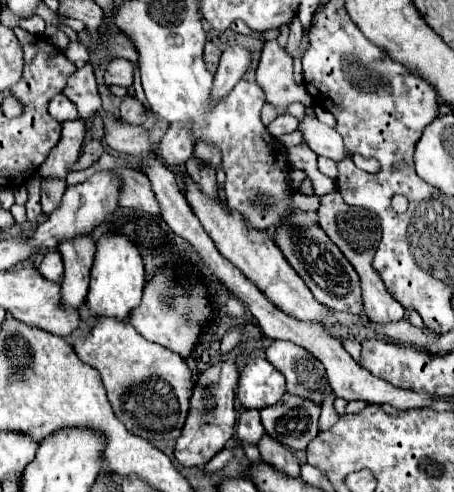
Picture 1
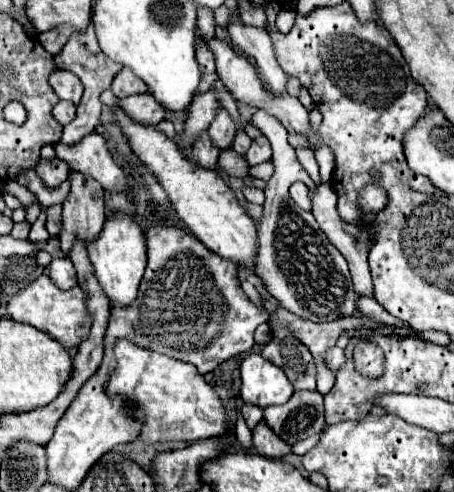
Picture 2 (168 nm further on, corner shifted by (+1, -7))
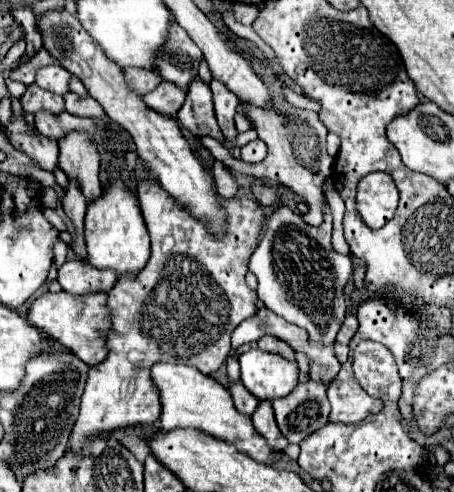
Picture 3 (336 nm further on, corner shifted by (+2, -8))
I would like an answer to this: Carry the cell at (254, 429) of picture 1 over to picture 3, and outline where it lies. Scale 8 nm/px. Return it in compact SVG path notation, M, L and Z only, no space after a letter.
M234 382L230 386L230 392L232 392L232 398L234 398L234 406L240 414L246 414L246 416L252 416L256 406L258 406L258 400L242 386L242 382Z

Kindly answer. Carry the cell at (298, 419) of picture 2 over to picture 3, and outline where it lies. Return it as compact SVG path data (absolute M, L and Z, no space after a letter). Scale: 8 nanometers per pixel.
M318 382L298 384L288 396L274 400L274 416L280 432L292 444L300 444L306 436L328 424L330 404L326 386Z

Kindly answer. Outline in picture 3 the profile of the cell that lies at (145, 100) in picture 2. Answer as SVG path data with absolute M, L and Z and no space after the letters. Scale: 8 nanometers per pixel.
M160 82L156 90L142 96L148 108L164 116L174 116L180 110L184 98L186 98L186 92L172 82Z

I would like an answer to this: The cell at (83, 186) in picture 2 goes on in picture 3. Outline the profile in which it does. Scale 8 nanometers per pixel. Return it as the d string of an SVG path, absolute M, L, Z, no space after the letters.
M80 132L68 134L60 144L60 170L64 174L78 182L86 202L94 202L102 196L102 186L98 180L98 170L100 170L100 158L96 148L88 142L88 136Z

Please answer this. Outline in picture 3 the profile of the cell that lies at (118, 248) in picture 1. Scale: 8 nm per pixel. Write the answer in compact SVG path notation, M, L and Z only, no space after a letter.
M112 182L100 200L92 202L86 212L86 246L88 262L100 270L114 270L118 276L136 276L150 258L150 238L136 196L122 184Z

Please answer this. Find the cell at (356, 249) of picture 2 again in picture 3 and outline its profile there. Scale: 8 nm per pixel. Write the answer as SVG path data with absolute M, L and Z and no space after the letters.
M252 58L252 66L264 78L264 82L268 84L268 88L274 96L274 104L272 104L272 110L246 106L246 104L242 106L242 110L248 114L248 118L256 126L258 138L262 142L266 142L268 156L260 164L247 164L243 160L233 157L220 142L210 136L201 137L200 142L217 161L221 161L230 170L248 174L248 176L260 178L260 180L268 178L268 182L282 184L288 190L292 190L294 194L298 194L310 208L310 212L306 212L302 218L310 226L320 226L324 222L324 208L326 208L322 186L324 186L324 178L332 174L332 164L334 164L334 158L330 158L328 152L326 152L328 130L320 122L320 118L314 110L298 110L298 108L290 106L288 102L280 104L280 80L276 78L276 74L256 58Z

